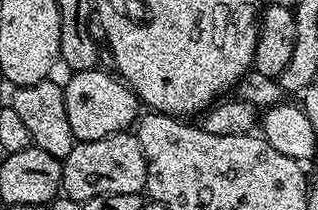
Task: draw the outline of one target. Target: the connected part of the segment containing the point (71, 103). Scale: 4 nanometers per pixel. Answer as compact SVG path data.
M103 68L92 70L76 70L69 75L70 79L64 82L64 109L68 111L68 125L72 128L75 142L91 142L104 140L104 136L112 136L129 131L140 117L140 103L137 94L122 81L121 77L109 74Z

